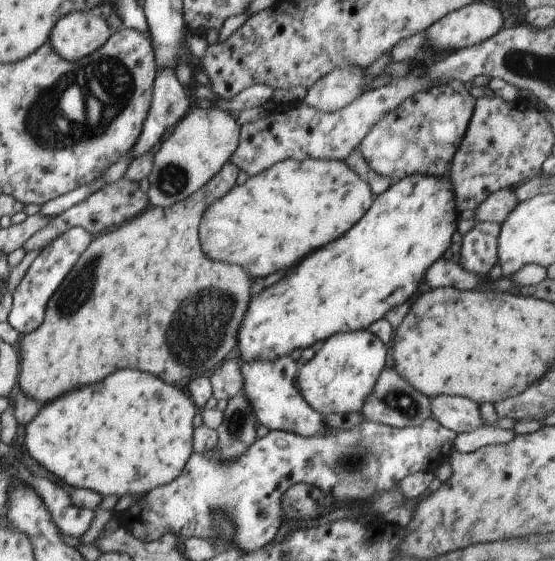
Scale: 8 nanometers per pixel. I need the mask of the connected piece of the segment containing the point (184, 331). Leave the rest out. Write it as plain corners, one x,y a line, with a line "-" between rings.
229,161
200,190
192,193
184,200
164,208
149,205
139,215
122,223
119,227
94,236
91,243
74,263
74,266
68,271
67,277
59,284
51,299
48,299
41,327
34,332
25,334
17,343
20,347
21,359
23,360
20,382
18,383
19,391
25,392
29,397
35,398
35,401
38,401
40,405
43,405
49,399
55,399
57,395
63,395
69,389
97,383
97,381
105,379
115,369
129,367
129,369
149,371
149,373
165,379
165,383
179,383
181,381
179,383
181,386
187,383
193,376
209,375
217,369
225,361
224,359
227,359
227,355
238,345
238,331
248,310
251,295
253,294
251,290
253,280
245,272
245,269
237,264
217,260
211,261
211,258
207,259
205,257
199,237
200,223
208,207
213,202
220,200
230,189
236,186
235,181
237,175
239,175
239,171
240,169
233,162

